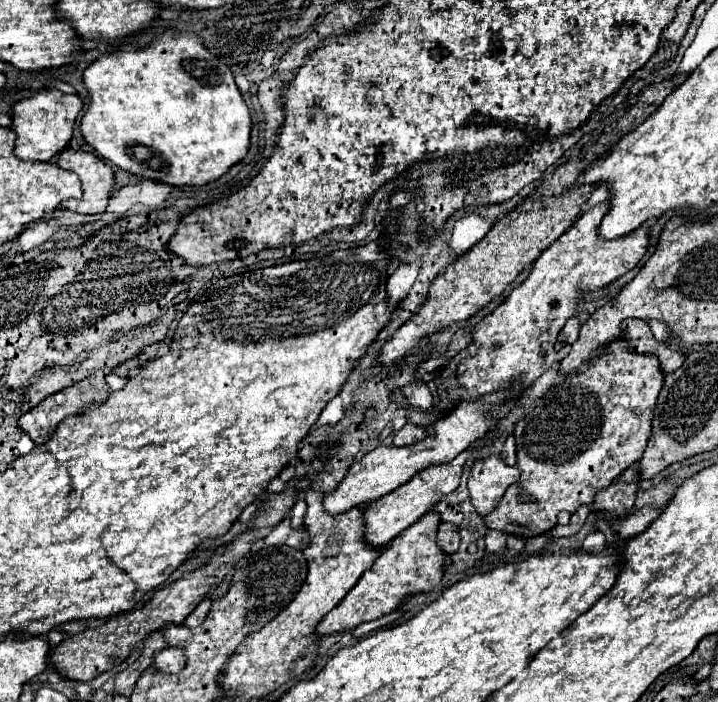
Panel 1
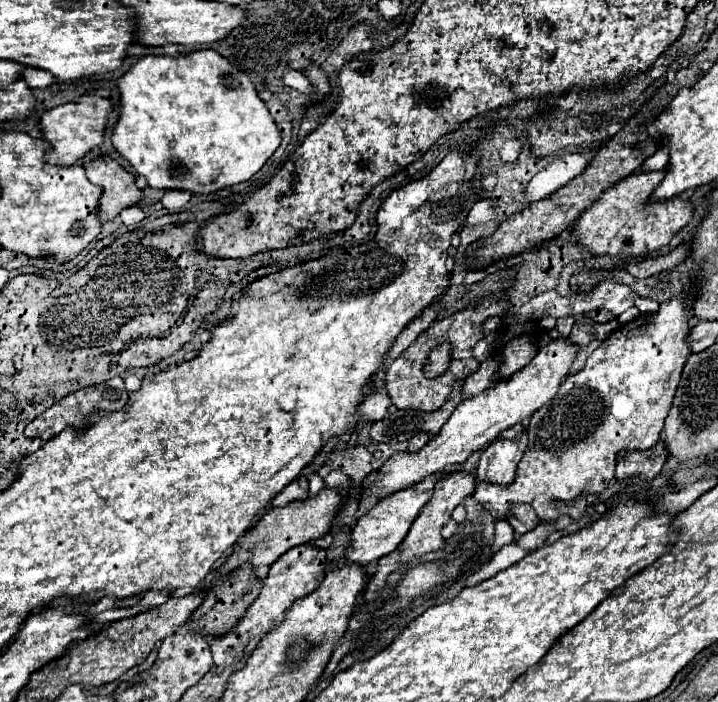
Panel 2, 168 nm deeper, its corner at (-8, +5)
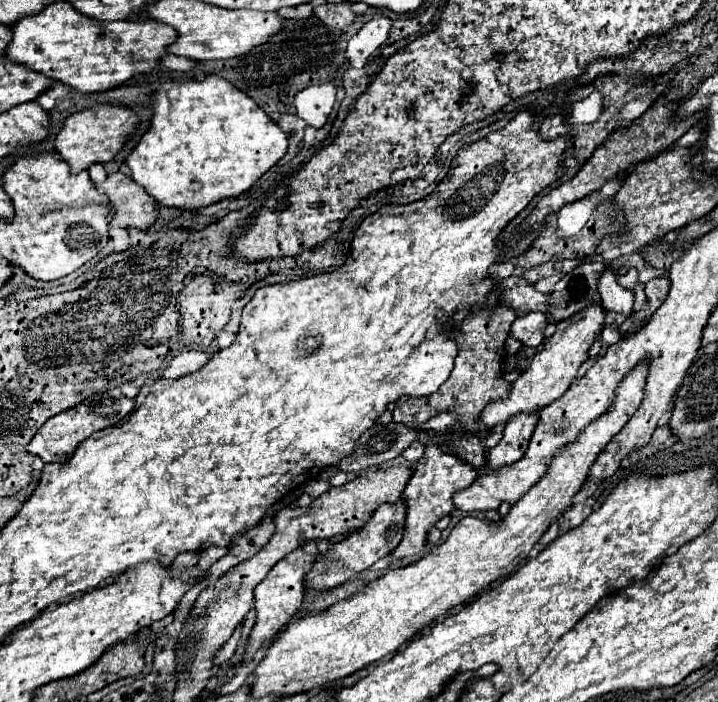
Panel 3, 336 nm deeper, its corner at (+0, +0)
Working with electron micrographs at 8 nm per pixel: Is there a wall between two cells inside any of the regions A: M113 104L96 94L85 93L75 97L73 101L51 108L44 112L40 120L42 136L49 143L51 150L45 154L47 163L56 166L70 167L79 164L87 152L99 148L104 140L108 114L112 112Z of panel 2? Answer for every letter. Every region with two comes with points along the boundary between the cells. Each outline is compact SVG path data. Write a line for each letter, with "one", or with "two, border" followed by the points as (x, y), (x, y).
A: one

